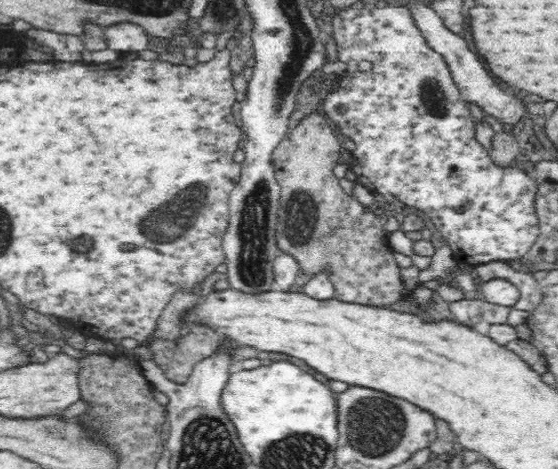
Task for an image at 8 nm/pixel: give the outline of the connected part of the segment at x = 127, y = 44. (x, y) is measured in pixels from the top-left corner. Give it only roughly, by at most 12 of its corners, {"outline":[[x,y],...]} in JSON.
{"outline":[[133,23],[104,29],[113,51],[143,51],[145,31]]}

